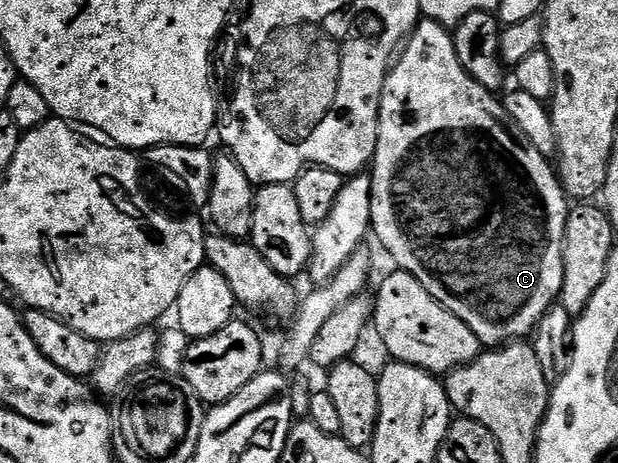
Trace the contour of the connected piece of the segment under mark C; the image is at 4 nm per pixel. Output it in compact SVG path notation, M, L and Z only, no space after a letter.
M423 18L401 48L382 90L378 110L378 144L372 160L373 211L370 218L373 234L378 234L383 249L398 262L397 266L416 277L416 281L420 281L420 285L424 285L424 289L428 289L428 293L432 293L432 297L436 297L436 301L444 305L444 309L460 317L460 321L464 321L464 325L468 325L468 329L476 333L478 340L490 349L511 341L525 340L556 303L564 281L564 229L568 210L568 196L562 190L562 180L551 160L542 155L540 149L532 145L532 141L528 141L526 134L506 112L505 106L494 99L497 99L495 92L484 89L467 73L464 65L460 65L453 34L436 20Z

